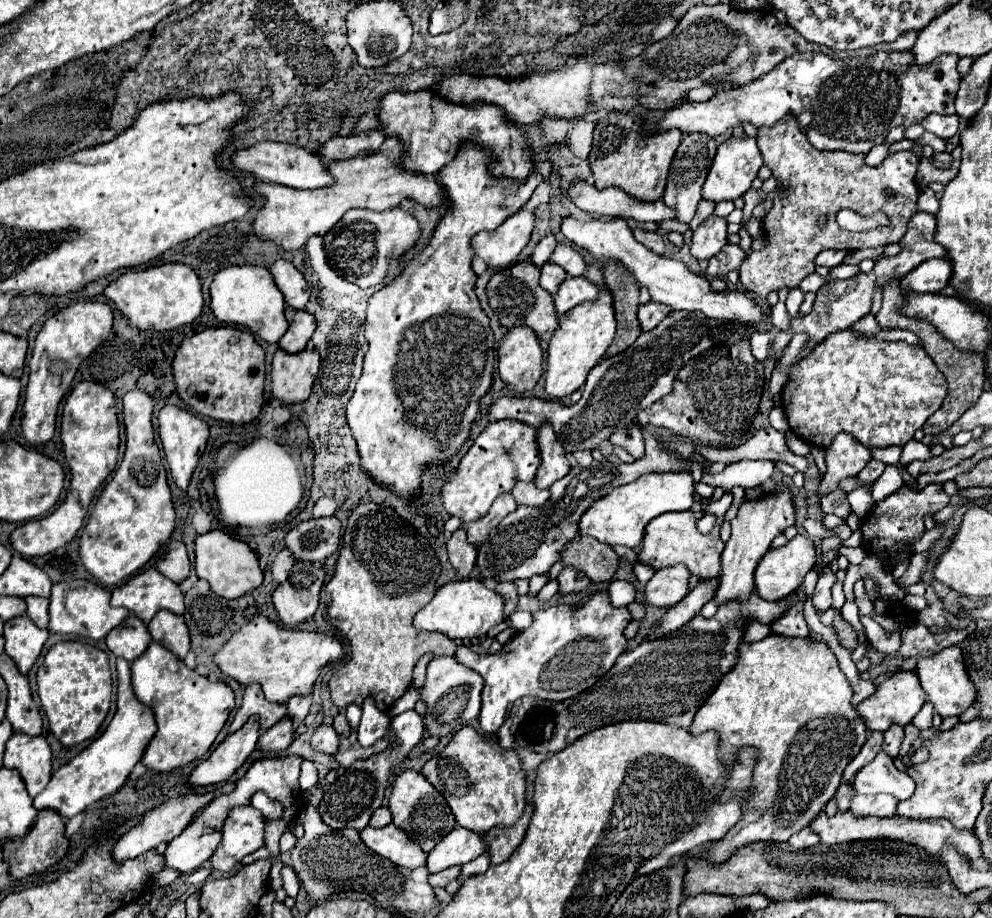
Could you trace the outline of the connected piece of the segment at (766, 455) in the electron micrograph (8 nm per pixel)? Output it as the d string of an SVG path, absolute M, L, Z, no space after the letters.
M760 428L752 438L748 438L744 444L734 448L706 448L698 446L698 452L710 460L710 462L738 462L738 460L772 460L772 462L786 462L794 466L798 472L806 472L810 466L810 460L804 456L796 456L788 450L784 434L770 428Z

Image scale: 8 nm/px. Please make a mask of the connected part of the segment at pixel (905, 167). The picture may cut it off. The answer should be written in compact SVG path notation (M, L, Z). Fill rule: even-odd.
M790 120L790 124L776 124L774 128L758 128L758 138L760 138L760 152L764 156L764 164L772 170L772 174L780 180L780 184L790 186L790 196L784 200L774 200L772 210L762 218L762 230L764 230L764 240L766 246L762 250L752 250L742 268L738 270L740 274L740 284L744 292L750 296L766 298L770 292L778 292L782 288L798 288L798 284L814 272L814 256L822 250L862 250L862 248L876 248L880 244L890 244L898 242L904 232L906 232L906 222L910 216L916 212L916 198L918 198L918 186L914 182L914 174L918 168L920 158L916 152L906 150L906 152L896 152L884 158L880 166L866 166L866 162L860 160L860 154L848 152L822 152L816 150L808 140L806 134ZM842 208L850 208L858 212L860 216L874 216L876 212L884 212L892 220L890 226L880 226L874 230L866 232L846 232L836 224L836 214ZM820 214L826 214L828 220L824 224L818 224Z

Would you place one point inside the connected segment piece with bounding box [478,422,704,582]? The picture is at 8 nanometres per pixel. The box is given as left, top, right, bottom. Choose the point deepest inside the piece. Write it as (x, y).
(526, 543)

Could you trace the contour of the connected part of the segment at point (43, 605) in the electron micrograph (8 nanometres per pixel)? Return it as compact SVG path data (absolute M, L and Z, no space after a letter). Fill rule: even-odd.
M26 596L26 614L38 628L48 628L48 598L40 596Z

